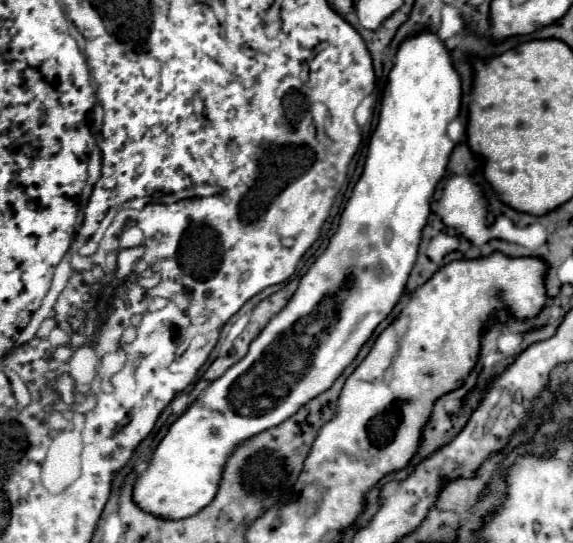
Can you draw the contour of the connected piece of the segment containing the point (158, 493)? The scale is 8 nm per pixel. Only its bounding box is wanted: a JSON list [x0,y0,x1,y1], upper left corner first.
[133,30,461,520]

